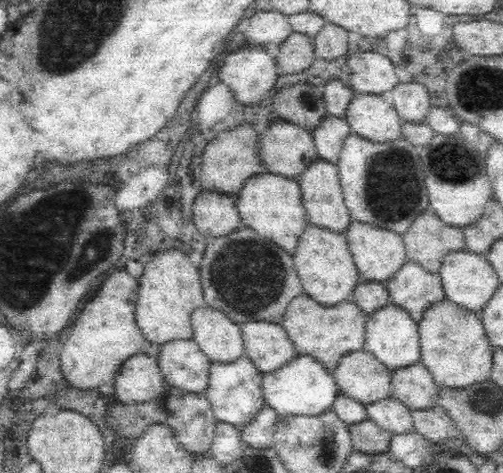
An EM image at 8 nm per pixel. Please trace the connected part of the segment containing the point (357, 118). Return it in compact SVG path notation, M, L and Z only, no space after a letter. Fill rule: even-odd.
M355 93L343 116L351 133L373 142L399 139L401 118L380 95Z

